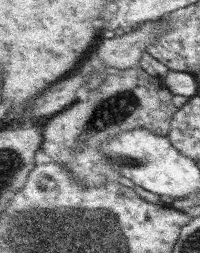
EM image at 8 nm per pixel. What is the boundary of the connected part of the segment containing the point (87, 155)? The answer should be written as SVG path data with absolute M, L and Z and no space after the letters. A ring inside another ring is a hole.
M140 66L108 72L108 76L96 90L88 90L84 94L84 102L76 100L64 112L52 116L46 126L42 126L40 152L44 152L44 156L50 156L50 160L54 160L56 164L70 168L84 188L96 188L106 182L116 182L118 174L98 164L98 158L94 156L94 146L110 134L136 126L160 136L168 136L172 118L178 112L178 108L174 108L170 102L172 96L174 94L166 88L160 76L154 78L146 74Z

